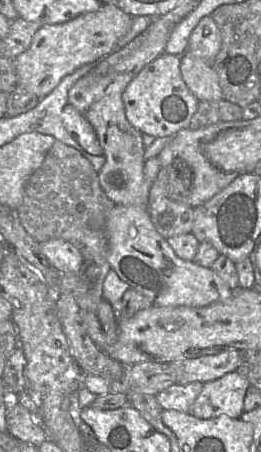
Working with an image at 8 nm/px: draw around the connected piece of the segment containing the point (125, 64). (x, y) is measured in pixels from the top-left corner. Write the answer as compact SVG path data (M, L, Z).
M159 17L144 30L141 46L117 63L106 74L94 70L82 76L68 92L72 105L92 125L103 148L105 163L98 172L99 183L107 197L116 205L148 206L150 185L144 176L144 150L142 133L126 118L122 94L134 77L165 51L168 37L175 26Z

